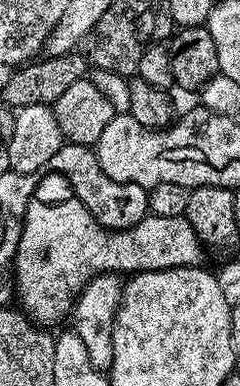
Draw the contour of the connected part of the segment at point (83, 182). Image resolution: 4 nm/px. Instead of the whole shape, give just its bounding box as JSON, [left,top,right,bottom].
[49,144,150,230]

